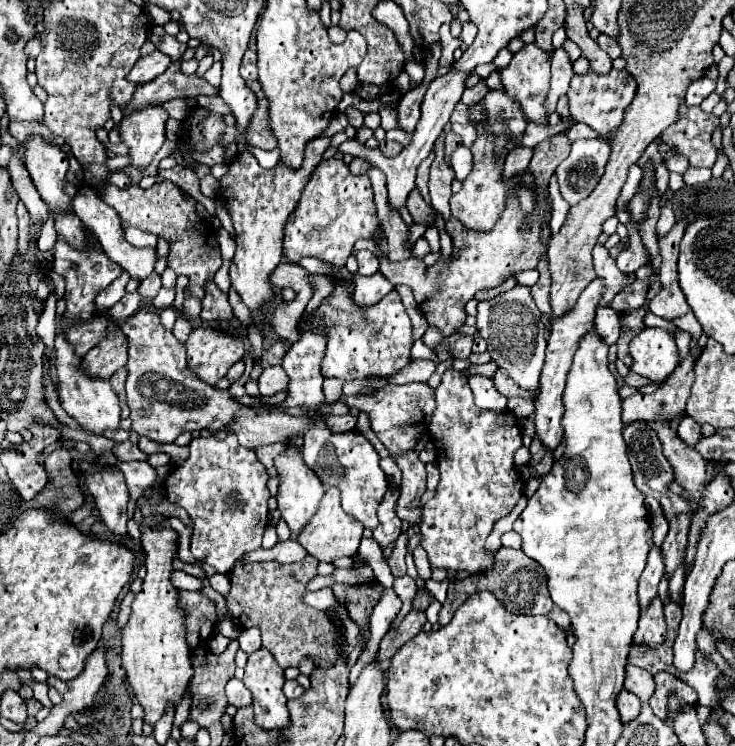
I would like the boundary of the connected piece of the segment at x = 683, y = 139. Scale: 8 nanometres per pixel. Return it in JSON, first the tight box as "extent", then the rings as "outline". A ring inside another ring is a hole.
{"extent":[661,107,719,167],"outline":[[[689,107],[689,113],[679,117],[675,125],[669,125],[661,139],[671,143],[685,155],[691,167],[713,167],[715,163],[715,147],[711,143],[711,135],[719,125],[719,117],[713,113],[703,113],[701,107]]]}

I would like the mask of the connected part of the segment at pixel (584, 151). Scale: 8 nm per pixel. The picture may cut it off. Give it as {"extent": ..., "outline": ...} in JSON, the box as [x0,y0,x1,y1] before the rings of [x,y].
{"extent":[555,139,611,205],"outline":[[[579,139],[571,145],[569,157],[555,171],[561,195],[569,205],[577,205],[595,189],[609,155],[611,147],[603,139]]]}

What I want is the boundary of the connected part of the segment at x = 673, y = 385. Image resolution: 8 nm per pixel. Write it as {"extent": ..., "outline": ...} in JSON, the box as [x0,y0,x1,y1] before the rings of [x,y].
{"extent":[622,355,695,426],"outline":[[[687,355],[687,359],[669,375],[669,379],[653,393],[637,393],[633,397],[622,400],[622,421],[624,426],[635,421],[673,421],[685,413],[685,405],[689,399],[689,391],[693,385],[693,363],[695,359]]]}

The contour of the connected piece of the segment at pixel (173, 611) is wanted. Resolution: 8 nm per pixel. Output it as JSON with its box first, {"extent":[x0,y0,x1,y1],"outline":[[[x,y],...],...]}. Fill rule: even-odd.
{"extent":[123,527,193,725],"outline":[[[169,527],[141,533],[147,575],[143,589],[137,593],[131,605],[131,619],[123,627],[123,669],[127,671],[127,681],[135,699],[145,711],[143,721],[149,725],[155,725],[165,715],[169,705],[177,707],[183,701],[193,673],[187,657],[183,611],[177,607],[177,589],[169,581],[173,571],[171,555],[175,553],[175,539],[177,533]]]}

